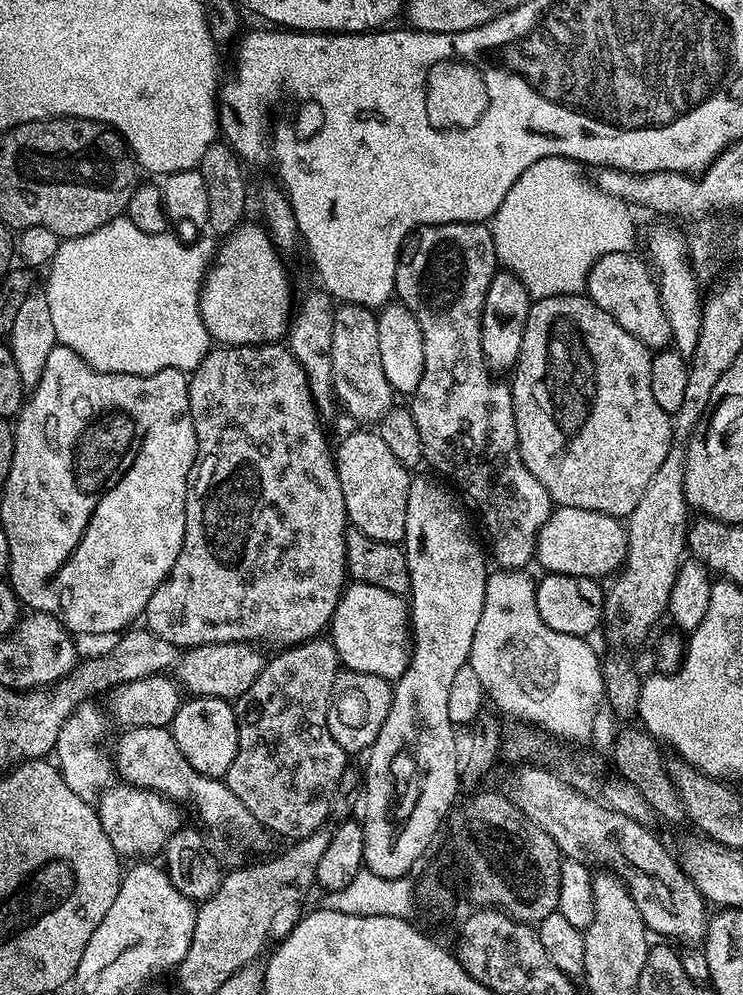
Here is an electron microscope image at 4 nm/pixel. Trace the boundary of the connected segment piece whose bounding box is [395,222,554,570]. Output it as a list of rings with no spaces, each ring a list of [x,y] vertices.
[[[487,223],[479,224],[425,224],[423,228],[416,229],[400,250],[400,256],[396,259],[396,291],[399,303],[404,304],[414,318],[418,318],[418,327],[422,329],[422,354],[424,355],[424,369],[422,370],[422,382],[418,382],[418,390],[411,397],[410,409],[414,416],[414,422],[418,424],[418,431],[421,434],[421,442],[424,447],[424,456],[427,463],[430,462],[438,471],[441,477],[447,478],[461,493],[472,499],[471,507],[480,511],[480,520],[484,523],[484,528],[488,531],[488,540],[492,543],[490,556],[493,561],[497,560],[501,569],[524,570],[533,563],[536,554],[536,539],[540,533],[540,527],[548,521],[550,514],[554,511],[554,505],[546,486],[526,470],[522,462],[522,454],[518,446],[518,430],[516,429],[516,419],[514,418],[514,402],[512,401],[512,390],[507,383],[495,380],[493,373],[488,367],[488,360],[484,356],[482,348],[482,310],[486,302],[486,290],[498,270],[496,258],[496,247],[492,237],[492,229]]]

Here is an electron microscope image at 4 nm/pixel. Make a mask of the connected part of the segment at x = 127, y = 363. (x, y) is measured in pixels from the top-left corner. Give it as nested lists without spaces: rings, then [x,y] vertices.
[[[126,218],[106,222],[106,226],[98,226],[90,234],[81,236],[69,236],[61,239],[58,246],[58,254],[54,254],[52,263],[47,269],[48,285],[43,289],[46,298],[50,302],[50,319],[54,322],[54,334],[57,341],[74,350],[88,363],[91,368],[100,372],[117,372],[118,374],[130,374],[131,376],[149,376],[158,370],[177,368],[179,372],[191,373],[205,360],[213,347],[214,341],[209,334],[207,326],[203,322],[203,314],[200,312],[201,288],[205,284],[210,265],[214,260],[214,247],[208,240],[200,240],[197,244],[183,244],[178,237],[168,232],[162,234],[146,234],[146,230],[138,230],[134,222]]]

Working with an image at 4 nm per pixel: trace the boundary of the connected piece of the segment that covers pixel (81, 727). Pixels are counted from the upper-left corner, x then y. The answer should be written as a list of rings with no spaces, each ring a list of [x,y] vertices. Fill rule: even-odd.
[[[93,702],[79,704],[66,718],[62,730],[58,734],[58,742],[54,749],[54,760],[61,774],[66,778],[66,786],[78,794],[78,798],[92,802],[95,801],[106,789],[114,784],[114,760],[100,743],[108,732],[109,717]],[[113,776],[113,780],[112,780]]]

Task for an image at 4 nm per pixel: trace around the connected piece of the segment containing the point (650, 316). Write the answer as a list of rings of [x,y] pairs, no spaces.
[[[632,252],[606,254],[602,258],[598,258],[598,262],[592,264],[592,268],[588,271],[586,295],[598,306],[602,306],[602,310],[606,310],[606,314],[610,314],[610,318],[614,318],[614,322],[618,322],[618,326],[622,326],[622,330],[630,330],[630,334],[634,334],[634,338],[638,338],[638,342],[642,342],[650,350],[664,350],[673,343],[670,321],[666,310],[663,309],[663,303],[660,301],[657,277],[654,275],[653,269],[643,259],[641,260]]]

